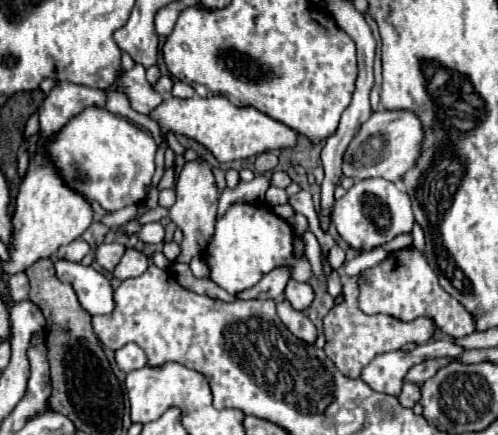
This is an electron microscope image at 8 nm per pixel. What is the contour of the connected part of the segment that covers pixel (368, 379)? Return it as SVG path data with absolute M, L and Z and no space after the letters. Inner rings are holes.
M429 341L423 345L417 345L415 349L403 353L403 351L391 351L377 355L361 373L361 379L379 393L387 395L399 395L403 387L403 379L407 371L425 361L425 359L437 359L437 357L457 357L463 353L463 347L457 347L453 341Z

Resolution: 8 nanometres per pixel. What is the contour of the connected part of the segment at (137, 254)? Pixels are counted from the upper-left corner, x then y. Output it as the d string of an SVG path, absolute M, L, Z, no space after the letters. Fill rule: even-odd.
M127 247L125 253L123 253L123 257L121 257L121 261L119 261L117 267L113 269L113 275L115 275L117 279L125 281L125 279L143 275L143 273L147 271L147 267L149 267L147 255L143 255L141 251L137 251L137 249L133 249L133 247Z

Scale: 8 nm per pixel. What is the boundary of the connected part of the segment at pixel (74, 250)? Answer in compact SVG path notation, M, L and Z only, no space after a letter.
M75 239L73 243L69 243L69 245L61 247L61 249L57 251L57 257L59 257L59 259L65 259L65 261L79 263L79 261L89 253L89 251L91 251L91 247L89 247L85 241Z

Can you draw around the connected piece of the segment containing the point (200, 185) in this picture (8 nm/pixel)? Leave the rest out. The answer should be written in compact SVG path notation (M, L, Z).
M199 161L185 163L177 179L177 201L169 209L169 219L183 231L181 253L175 259L175 263L189 263L195 255L201 255L205 251L209 239L213 237L217 221L217 203L219 203L219 191L215 187L215 177L211 169Z

